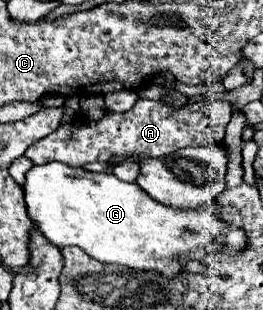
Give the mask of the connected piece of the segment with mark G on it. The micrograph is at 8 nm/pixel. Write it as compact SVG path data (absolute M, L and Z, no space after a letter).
M48 162L42 166L34 166L26 172L24 182L24 200L28 218L32 224L40 230L40 234L54 246L66 248L66 246L78 246L82 248L90 258L108 262L108 264L120 264L126 268L136 270L156 270L164 276L172 276L182 272L180 260L200 260L210 252L220 252L224 246L230 250L244 250L244 230L236 230L232 226L224 226L224 222L216 220L212 216L214 206L202 206L196 210L176 210L170 206L162 206L160 202L148 198L136 184L122 182L114 174L94 174L86 172L82 168L72 168L62 162Z

